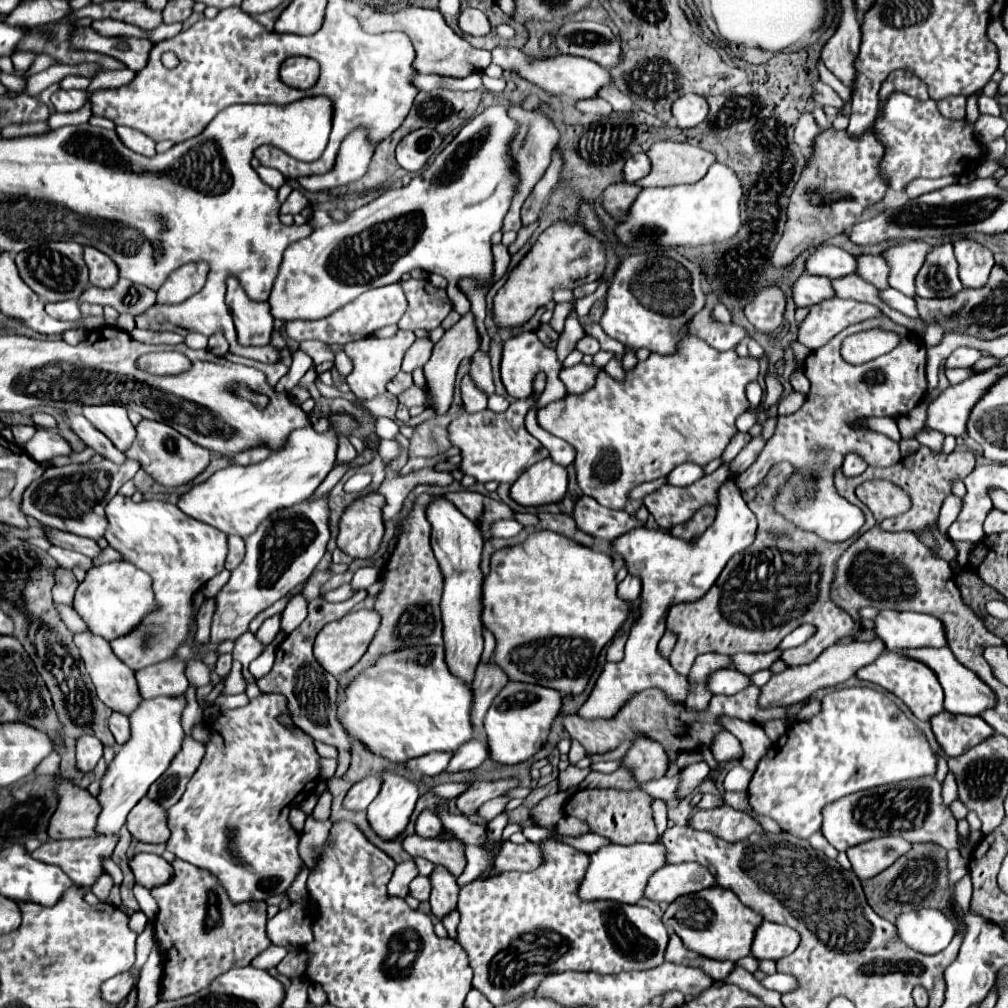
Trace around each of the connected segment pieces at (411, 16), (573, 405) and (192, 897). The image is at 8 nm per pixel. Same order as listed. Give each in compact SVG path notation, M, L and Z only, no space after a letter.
M405 7L395 13L373 13L365 23L363 29L369 33L385 33L385 31L401 31L409 35L417 59L415 69L419 73L437 73L437 75L451 75L451 77L467 77L475 71L485 71L491 53L485 49L475 49L471 43L467 43L463 37L459 37L443 19L443 15L437 9L425 9L425 7Z
M689 337L689 339L683 339L683 341L679 343L679 351L677 351L675 355L669 355L669 357L667 357L667 355L651 353L647 361L637 363L635 369L633 369L631 373L627 373L627 377L625 377L623 383L613 381L605 371L601 371L601 373L597 375L595 387L591 387L589 391L585 391L585 393L581 393L581 395L567 395L567 397L561 399L561 401L555 401L555 403L543 407L543 409L539 411L539 415L537 415L537 419L539 419L539 425L541 425L543 429L547 429L551 435L555 435L555 437L559 437L559 439L565 439L565 441L577 451L573 465L575 465L575 469L577 469L577 481L579 481L581 491L583 491L585 495L597 499L597 503L601 503L603 507L611 507L611 509L617 509L617 511L619 511L619 509L625 509L625 505L627 505L627 495L629 495L629 491L631 491L633 487L637 487L637 485L641 485L641 483L645 483L645 481L649 481L649 479L657 479L657 477L669 475L669 473L673 471L673 467L677 467L679 463L691 461L691 463L707 465L709 461L721 457L721 453L723 453L723 449L727 447L729 439L737 433L737 429L735 429L735 419L737 419L741 413L745 413L745 409L749 407L749 401L747 401L747 397L745 397L745 385L747 385L749 381L755 381L755 379L757 379L757 371L759 371L759 359L753 359L753 357L741 359L741 357L737 357L735 351L717 351L717 349L709 347L703 339L699 339L699 337Z
M181 859L173 861L173 877L169 883L151 889L159 903L155 921L155 937L163 955L161 999L179 999L207 987L223 971L245 967L271 941L265 935L265 901L231 903L213 877Z

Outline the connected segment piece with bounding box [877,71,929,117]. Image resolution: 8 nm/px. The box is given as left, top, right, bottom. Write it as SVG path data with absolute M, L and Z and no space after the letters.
M895 71L887 77L887 81L881 85L881 91L879 91L879 113L877 117L881 115L883 111L883 103L887 101L887 97L895 91L903 91L905 95L911 95L919 101L927 101L929 95L927 95L927 85L923 85L913 73L909 71Z

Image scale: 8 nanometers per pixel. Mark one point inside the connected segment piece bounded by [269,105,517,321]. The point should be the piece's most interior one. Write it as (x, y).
(442, 222)

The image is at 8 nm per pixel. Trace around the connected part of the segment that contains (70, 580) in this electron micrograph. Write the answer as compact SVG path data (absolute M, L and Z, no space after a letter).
M63 567L57 569L57 583L53 587L53 599L55 603L65 603L69 607L73 607L73 595L77 591L79 583L75 579L75 575Z

